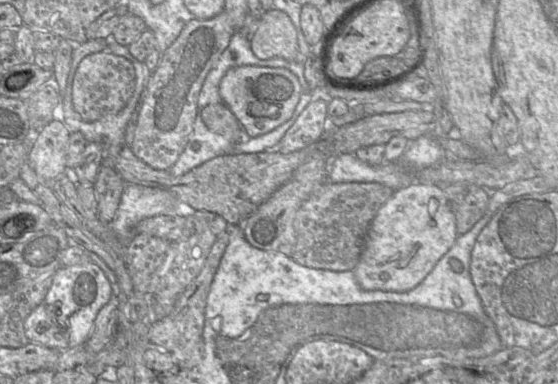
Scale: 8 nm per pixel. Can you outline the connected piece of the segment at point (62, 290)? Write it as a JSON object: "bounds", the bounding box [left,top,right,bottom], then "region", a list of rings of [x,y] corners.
{"bounds":[23,261,112,351],"region":[[[92,261],[61,266],[54,274],[43,301],[25,318],[23,327],[30,342],[64,351],[84,345],[99,310],[110,300],[112,290],[104,272]]]}

